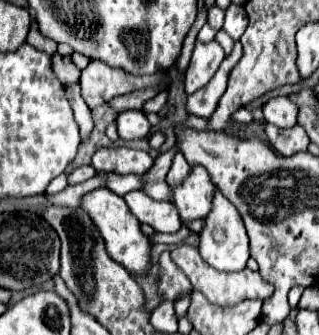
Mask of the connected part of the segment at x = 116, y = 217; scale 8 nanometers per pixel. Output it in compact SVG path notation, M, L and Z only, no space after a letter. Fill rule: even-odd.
M95 188L95 190L87 192L85 196L81 196L81 210L85 210L89 214L89 218L95 222L95 226L99 228L101 236L105 238L107 252L115 262L123 264L133 274L143 274L147 270L149 248L151 248L149 238L141 232L139 220L129 212L129 208L121 196L117 196L109 188Z

